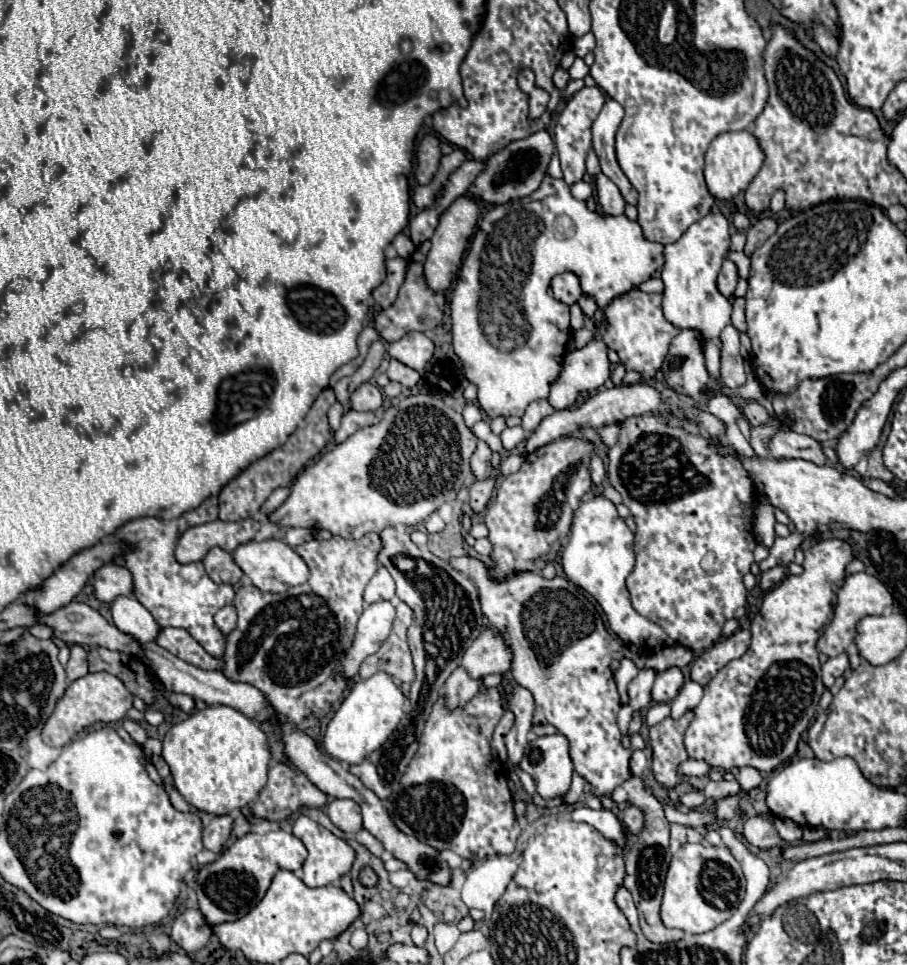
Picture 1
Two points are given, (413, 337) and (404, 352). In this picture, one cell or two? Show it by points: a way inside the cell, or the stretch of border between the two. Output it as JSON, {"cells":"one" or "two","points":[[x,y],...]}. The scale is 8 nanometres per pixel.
{"cells":"one","points":[[409,346]]}

